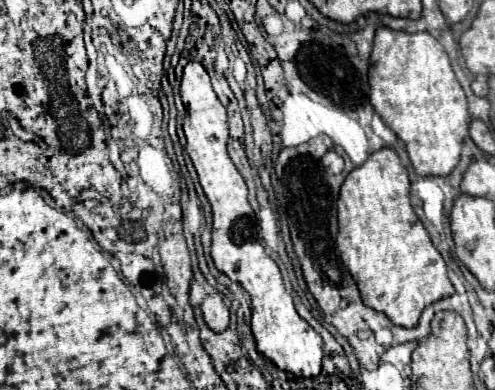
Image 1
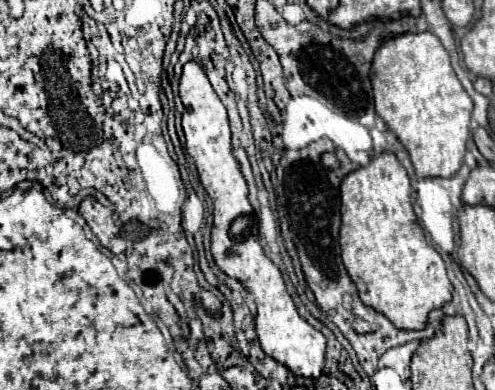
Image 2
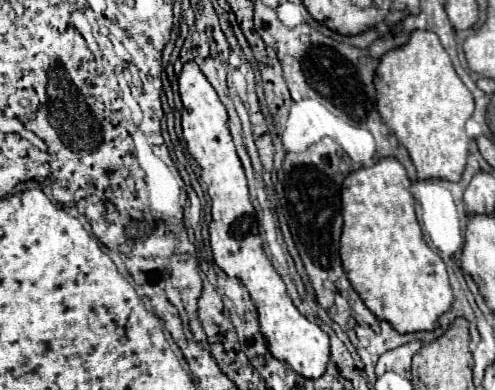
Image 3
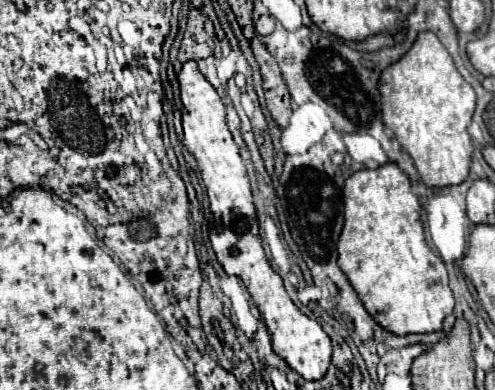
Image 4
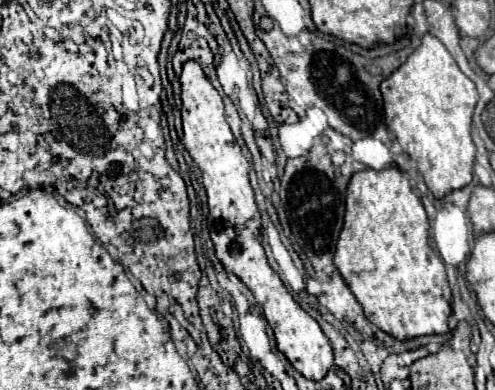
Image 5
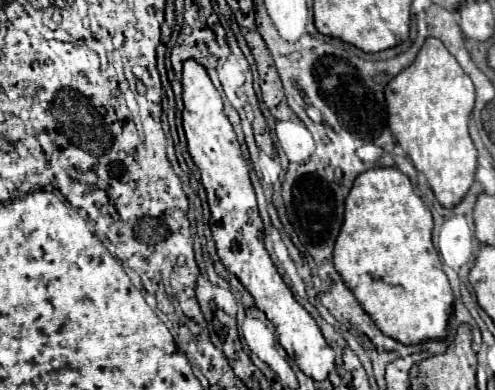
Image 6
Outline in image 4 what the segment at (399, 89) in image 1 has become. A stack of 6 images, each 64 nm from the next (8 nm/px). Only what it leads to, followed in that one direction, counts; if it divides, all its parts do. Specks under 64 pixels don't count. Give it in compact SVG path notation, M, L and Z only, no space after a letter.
M422 32L416 38L414 46L406 52L406 56L382 72L378 90L382 94L384 126L394 132L394 136L402 144L402 148L414 158L414 164L416 164L416 170L418 170L422 182L430 188L462 184L468 178L472 152L474 152L474 146L472 146L472 140L470 140L470 134L466 128L468 128L474 108L476 108L476 92L460 76L448 50L442 46L442 42L432 32Z

